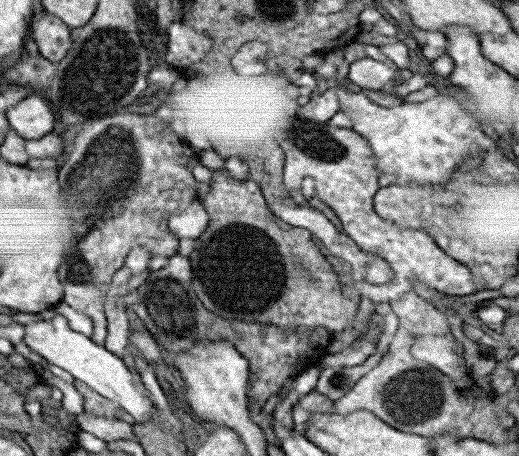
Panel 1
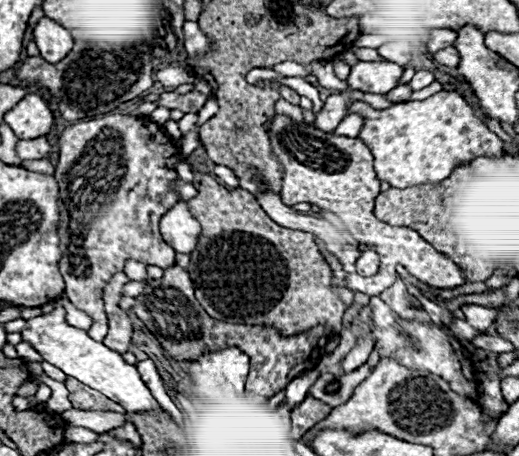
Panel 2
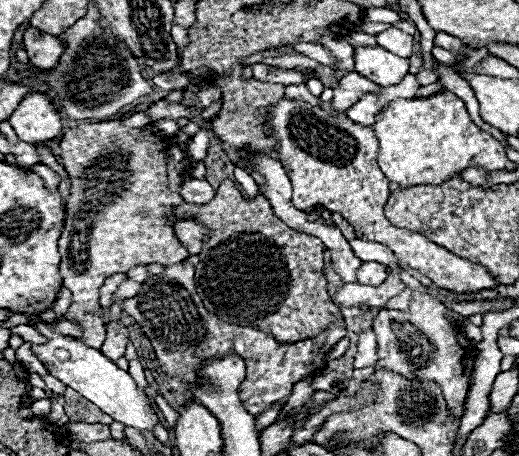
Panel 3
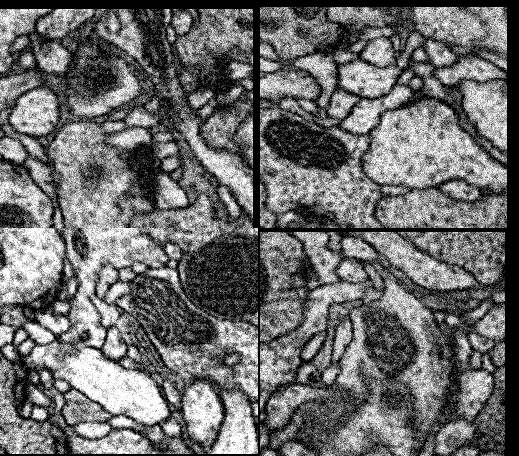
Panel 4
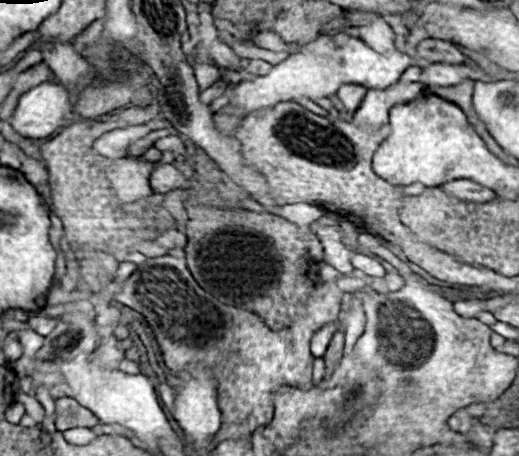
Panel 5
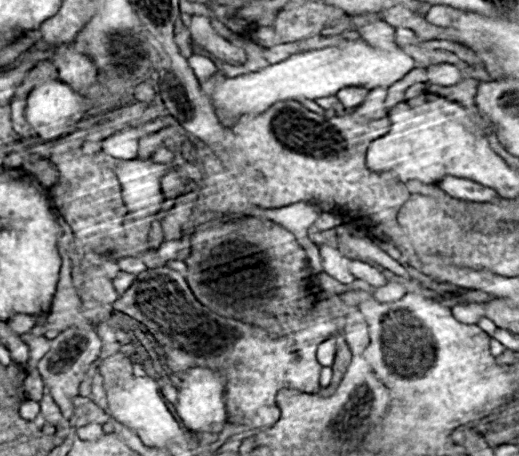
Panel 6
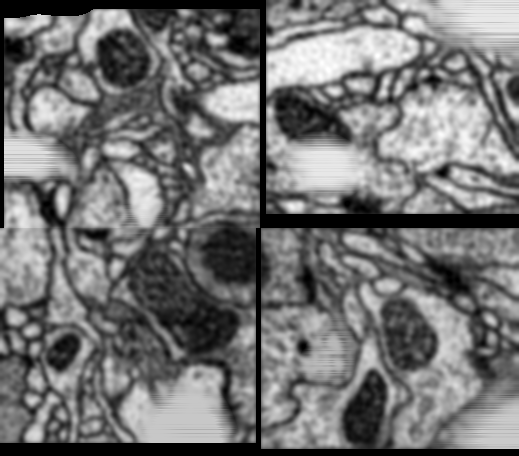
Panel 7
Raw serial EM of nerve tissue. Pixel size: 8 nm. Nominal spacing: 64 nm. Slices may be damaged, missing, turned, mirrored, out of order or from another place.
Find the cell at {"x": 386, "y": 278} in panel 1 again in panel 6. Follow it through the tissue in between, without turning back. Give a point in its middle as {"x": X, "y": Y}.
{"x": 360, "y": 270}

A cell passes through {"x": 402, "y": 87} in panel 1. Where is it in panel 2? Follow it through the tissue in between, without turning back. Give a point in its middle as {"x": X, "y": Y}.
{"x": 423, "y": 79}

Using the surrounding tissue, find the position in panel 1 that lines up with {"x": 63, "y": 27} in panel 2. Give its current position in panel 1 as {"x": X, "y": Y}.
{"x": 63, "y": 28}

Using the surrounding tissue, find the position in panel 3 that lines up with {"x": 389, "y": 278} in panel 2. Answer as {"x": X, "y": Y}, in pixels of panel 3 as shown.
{"x": 401, "y": 287}

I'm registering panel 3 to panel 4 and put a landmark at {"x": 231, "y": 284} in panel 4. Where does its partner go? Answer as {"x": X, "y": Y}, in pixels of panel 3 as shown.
{"x": 243, "y": 283}

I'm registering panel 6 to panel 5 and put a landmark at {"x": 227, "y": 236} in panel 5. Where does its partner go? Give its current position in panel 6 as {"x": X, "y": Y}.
{"x": 228, "y": 246}

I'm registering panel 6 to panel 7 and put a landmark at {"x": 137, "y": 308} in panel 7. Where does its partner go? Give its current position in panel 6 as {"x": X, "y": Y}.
{"x": 141, "y": 320}

